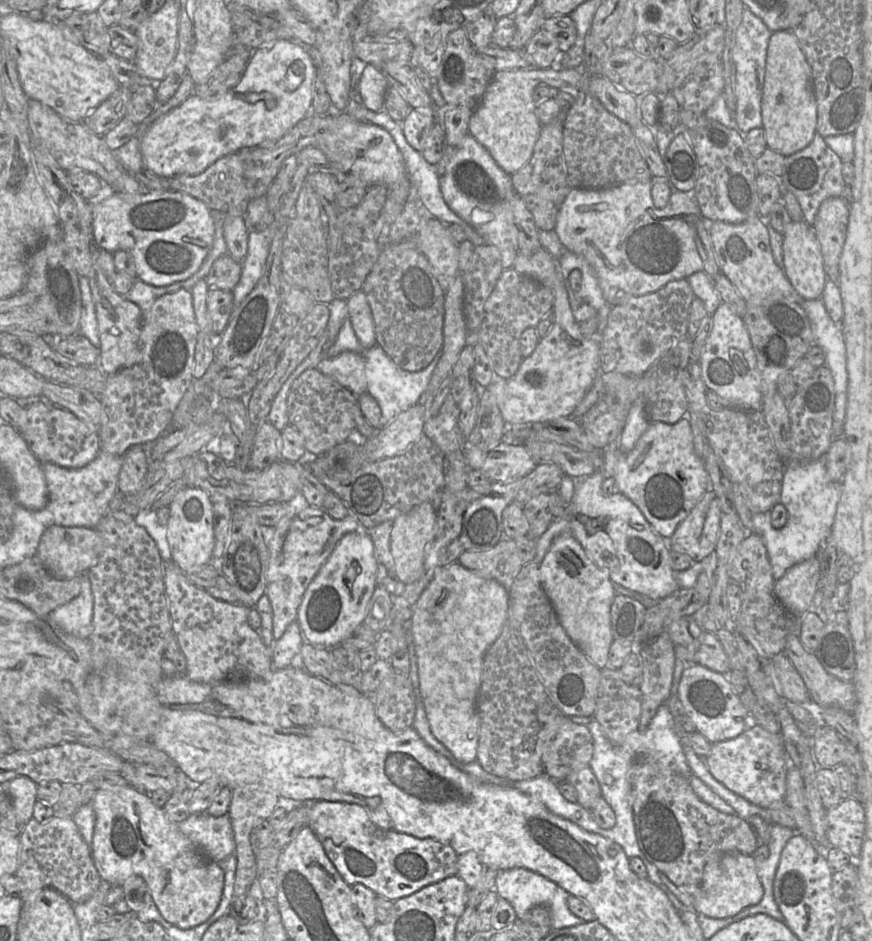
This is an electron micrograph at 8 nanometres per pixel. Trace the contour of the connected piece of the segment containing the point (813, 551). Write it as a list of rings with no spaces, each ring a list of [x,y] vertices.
[[[825,457],[813,461],[786,460],[783,474],[780,503],[788,512],[788,519],[780,529],[771,525],[771,511],[752,515],[752,530],[758,533],[764,542],[768,559],[772,569],[774,580],[780,579],[792,566],[816,556],[819,549],[824,549],[825,540],[831,535],[832,526],[835,520],[837,505],[841,496],[841,482],[833,482],[826,472]]]

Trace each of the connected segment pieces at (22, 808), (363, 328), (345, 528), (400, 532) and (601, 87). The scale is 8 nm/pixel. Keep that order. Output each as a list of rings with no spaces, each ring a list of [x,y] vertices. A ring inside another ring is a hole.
[[[19,776],[1,785],[12,799],[18,820],[27,823],[33,818],[34,805],[38,800],[38,784],[27,776]]]
[[[360,290],[347,299],[348,318],[351,321],[356,337],[365,348],[376,343],[376,333],[370,305],[365,293]]]
[[[309,506],[300,510],[294,516],[287,516],[270,531],[267,536],[269,550],[269,562],[266,572],[266,595],[273,611],[273,638],[280,639],[286,628],[297,621],[298,609],[304,597],[304,593],[311,581],[325,564],[340,539],[348,534],[365,529],[354,516],[346,516],[344,519],[335,520],[323,509]]]
[[[424,502],[409,512],[398,516],[392,523],[390,551],[395,564],[395,576],[403,584],[417,581],[423,574],[426,548],[437,531],[437,511]]]
[[[552,67],[495,71],[479,104],[473,110],[469,133],[489,151],[497,164],[509,175],[515,174],[529,162],[539,139],[543,125],[536,114],[537,103],[533,99],[533,91],[541,83],[556,90],[563,90],[575,98],[579,93],[590,93],[611,114],[628,125],[644,123],[636,96],[618,88],[606,77],[590,76],[582,69],[555,70]]]

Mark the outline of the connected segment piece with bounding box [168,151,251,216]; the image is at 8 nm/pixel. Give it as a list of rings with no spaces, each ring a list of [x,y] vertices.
[[[240,151],[217,159],[200,174],[182,174],[168,178],[168,187],[172,190],[185,192],[203,201],[211,210],[221,211],[230,216],[244,216],[251,200],[245,184]]]

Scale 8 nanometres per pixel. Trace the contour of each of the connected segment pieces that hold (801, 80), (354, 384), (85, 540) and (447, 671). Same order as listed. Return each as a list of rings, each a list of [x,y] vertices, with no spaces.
[[[792,30],[773,32],[769,40],[762,97],[762,122],[767,147],[785,157],[806,148],[816,133],[817,103],[812,69]]]
[[[344,351],[336,357],[325,358],[318,363],[317,369],[336,379],[355,396],[368,392],[365,360],[356,352]]]
[[[52,525],[43,533],[37,557],[48,572],[59,580],[69,580],[87,573],[102,553],[102,539],[95,528]]]
[[[456,561],[436,569],[411,618],[420,694],[431,732],[461,763],[476,761],[476,698],[483,659],[507,621],[508,608],[509,593],[500,583],[482,578]]]

